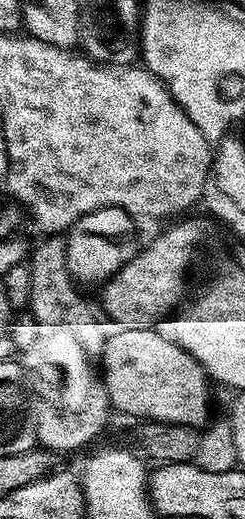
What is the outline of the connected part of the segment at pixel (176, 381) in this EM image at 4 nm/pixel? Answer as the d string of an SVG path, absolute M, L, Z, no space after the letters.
M124 329L108 336L102 342L102 356L100 358L100 372L102 382L106 385L108 399L115 410L127 413L130 417L143 417L146 423L159 421L183 425L189 429L201 430L202 424L210 417L210 388L212 382L202 370L202 365L188 355L188 351L180 348L177 341L158 333L152 329Z

